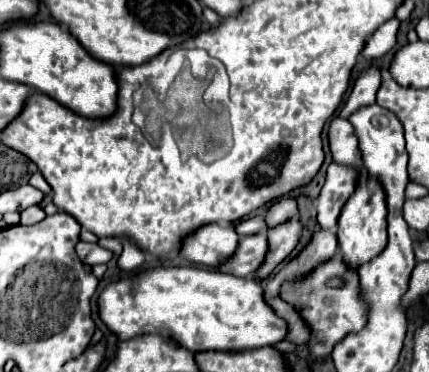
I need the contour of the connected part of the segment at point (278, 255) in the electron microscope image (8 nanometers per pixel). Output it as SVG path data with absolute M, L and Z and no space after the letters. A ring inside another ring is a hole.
M295 217L295 219L281 223L279 227L267 231L267 239L271 243L269 259L265 259L265 267L261 267L261 271L257 271L257 277L265 279L297 247L297 243L301 239L301 229L303 229L303 225L301 225L299 217Z

